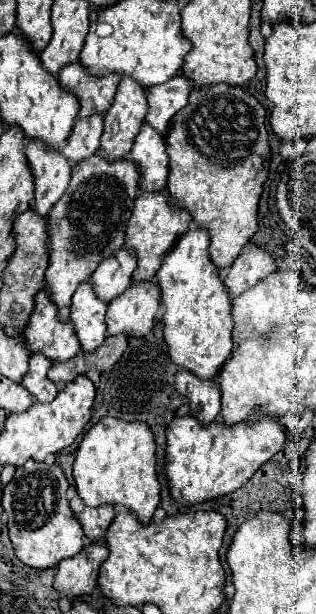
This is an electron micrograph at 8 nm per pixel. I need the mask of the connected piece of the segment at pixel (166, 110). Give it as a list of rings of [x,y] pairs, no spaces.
[[[177,75],[177,79],[171,79],[171,83],[165,83],[163,87],[151,87],[151,91],[147,93],[149,93],[147,95],[149,111],[147,111],[145,121],[157,133],[165,135],[171,125],[173,115],[187,105],[191,87],[187,87],[187,79]]]

